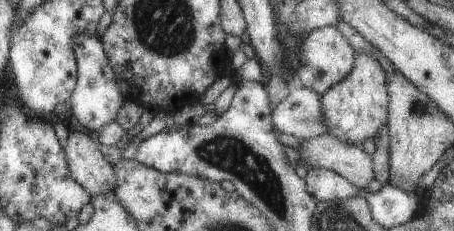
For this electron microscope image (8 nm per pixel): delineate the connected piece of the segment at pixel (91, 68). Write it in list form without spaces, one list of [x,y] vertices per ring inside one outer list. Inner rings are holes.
[[[85,33],[74,35],[74,53],[77,61],[77,81],[73,93],[67,99],[69,110],[77,123],[88,129],[88,131],[98,131],[104,123],[115,121],[116,113],[120,109],[120,97],[114,81],[113,68],[108,65],[108,60],[104,61],[105,49],[102,49],[100,40],[96,37],[88,37]]]

